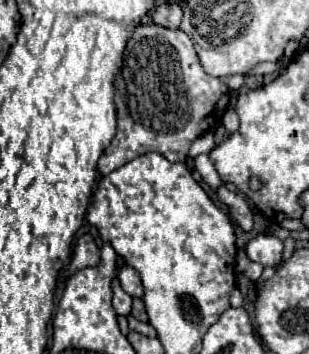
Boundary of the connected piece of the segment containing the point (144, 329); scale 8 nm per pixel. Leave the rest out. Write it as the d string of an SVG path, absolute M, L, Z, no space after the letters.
M131 314L127 316L130 330L134 330L144 336L154 338L157 336L156 330L148 322L144 323L135 319Z

